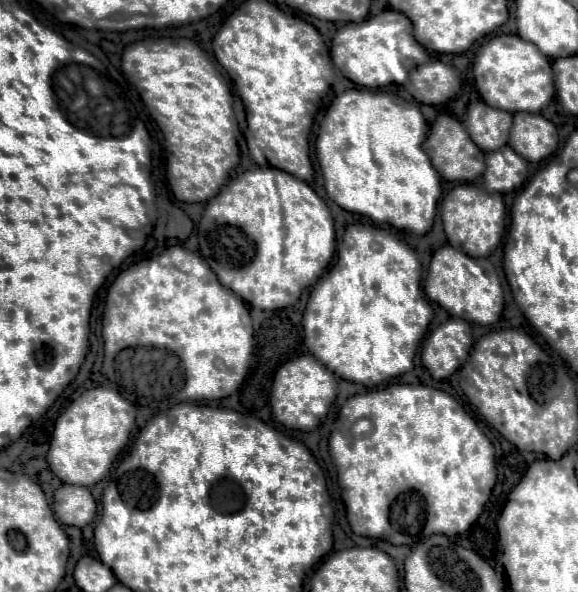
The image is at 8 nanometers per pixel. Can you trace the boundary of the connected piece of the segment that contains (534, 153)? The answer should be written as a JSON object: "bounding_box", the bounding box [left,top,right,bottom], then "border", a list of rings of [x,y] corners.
{"bounding_box":[508,113,558,163],"border":[[[514,113],[514,125],[510,129],[508,145],[526,161],[538,163],[554,153],[558,147],[558,133],[554,123],[542,115]]]}

